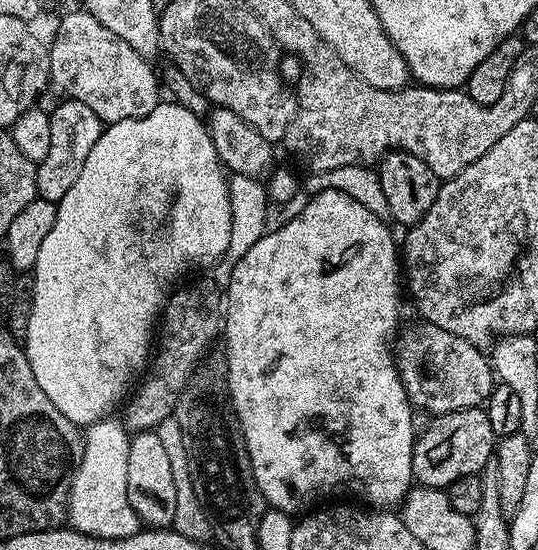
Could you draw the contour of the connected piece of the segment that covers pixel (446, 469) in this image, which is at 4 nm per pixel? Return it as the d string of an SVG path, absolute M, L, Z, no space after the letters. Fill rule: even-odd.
M473 406L437 415L428 432L417 435L414 443L414 482L424 486L445 488L460 476L478 474L495 457L496 435L485 409Z

